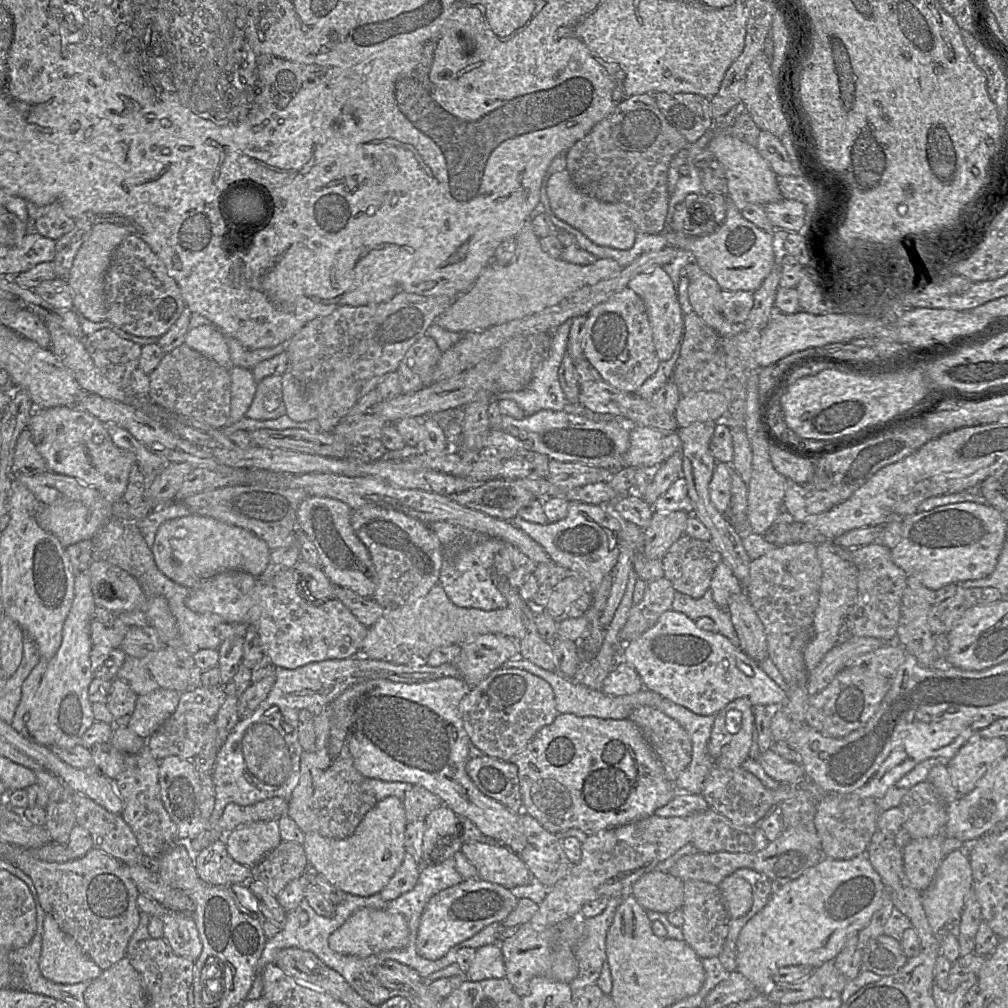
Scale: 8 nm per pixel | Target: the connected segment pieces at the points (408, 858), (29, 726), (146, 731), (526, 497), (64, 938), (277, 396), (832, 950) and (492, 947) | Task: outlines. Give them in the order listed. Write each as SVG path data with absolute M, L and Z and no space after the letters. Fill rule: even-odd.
M405 852L403 861L386 886L380 891L384 901L391 901L411 890L417 882L421 866L415 857Z
M89 570L76 575L74 590L73 603L63 624L61 645L51 659L40 659L23 682L21 700L10 723L26 739L48 747L79 745L82 735L95 722L88 689L94 679L90 633L97 606Z
M168 689L138 696L127 727L148 739L175 712L180 696L181 693Z
M504 478L492 479L484 482L481 486L471 488L465 492L457 493L451 496L459 505L483 512L489 516L511 520L518 516L519 510L531 500L535 495L518 485L514 480Z
M46 914L44 919L39 969L46 979L59 984L77 984L83 981L93 981L103 972L99 966L83 952L74 939L60 929L50 914Z
M268 376L257 383L254 399L245 417L272 420L286 413L282 394L282 377Z
M861 854L848 860L837 860L828 857L823 858L821 862L808 869L797 879L784 885L774 887L774 892L767 904L743 926L736 942L736 970L745 976L758 991L764 991L771 985L774 985L772 977L782 967L809 966L814 969L819 968L825 962L834 960L834 958L843 949L849 938L858 933L858 931L864 929L869 924L873 914L883 905L886 891L886 886L884 885L880 875L871 865L866 854Z
M498 942L476 949L475 958L469 969L464 972L468 981L482 981L485 979L503 978L506 969Z

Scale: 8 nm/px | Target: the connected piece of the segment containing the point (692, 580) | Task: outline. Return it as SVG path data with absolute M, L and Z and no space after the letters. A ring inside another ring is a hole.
M683 534L662 558L664 577L677 592L692 598L702 597L709 589L721 554L709 540L695 539Z

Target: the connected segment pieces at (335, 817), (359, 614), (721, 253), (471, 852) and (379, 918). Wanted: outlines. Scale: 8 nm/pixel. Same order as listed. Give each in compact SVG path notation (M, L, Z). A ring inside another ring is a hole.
M331 706L314 717L316 732L316 749L303 752L300 761L300 778L288 800L287 814L294 820L303 832L317 832L322 836L334 839L344 839L351 836L364 816L378 802L370 785L370 778L364 777L355 767L352 754L341 730L332 724Z
M335 586L334 598L341 601L366 627L373 625L386 611L373 598L363 597L340 586Z
M726 196L726 217L723 223L719 225L714 232L701 236L692 236L677 233L673 230L666 230L665 227L661 234L663 234L667 240L668 246L690 252L701 270L715 279L722 290L727 291L744 290L754 292L760 287L764 279L775 267L780 256L773 235L758 228L752 222L745 219L741 211L728 196Z
M464 843L460 852L475 867L477 877L482 880L511 889L533 879L520 855L499 843Z
M361 908L355 911L328 938L329 948L339 954L365 958L390 950L403 948L408 942L408 924L400 913L388 913L383 909Z

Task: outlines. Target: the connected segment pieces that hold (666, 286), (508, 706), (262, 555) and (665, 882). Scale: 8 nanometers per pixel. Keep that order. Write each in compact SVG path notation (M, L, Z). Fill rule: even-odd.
M662 266L645 270L633 277L628 285L644 302L652 330L653 343L660 361L669 360L683 335L682 313L676 290L669 275Z
M499 668L471 687L460 703L460 713L472 745L504 761L522 751L539 730L560 714L550 684L518 668Z
M189 514L165 521L158 529L151 552L158 569L175 583L194 589L204 581L226 570L242 570L259 577L269 563L271 550L254 533L241 527L221 522L209 516Z
M654 869L634 882L628 895L633 896L646 911L668 914L683 905L683 881Z

